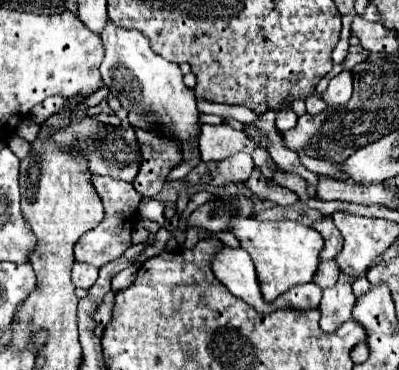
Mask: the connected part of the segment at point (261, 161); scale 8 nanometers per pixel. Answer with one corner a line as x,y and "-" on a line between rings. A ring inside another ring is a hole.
204,124
202,132
200,132
200,156
204,162
208,160
224,160
236,152
246,152
254,158
256,166
262,170
262,174
268,178
268,182
272,180
272,170
268,170
268,164
272,162
270,154
266,150
260,150
254,146
252,140
246,138
244,132
238,132
234,128
230,128
228,124
220,124
220,126
212,126
212,124

